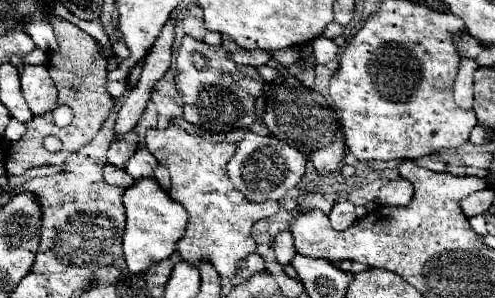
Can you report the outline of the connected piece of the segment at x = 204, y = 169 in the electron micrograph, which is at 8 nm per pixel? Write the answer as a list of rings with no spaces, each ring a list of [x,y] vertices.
[[[170,125],[162,131],[146,131],[146,147],[158,159],[158,163],[170,171],[170,197],[188,211],[186,233],[176,243],[176,253],[180,259],[192,265],[208,261],[222,277],[234,277],[240,271],[242,261],[256,251],[256,243],[250,235],[252,225],[258,219],[272,217],[280,209],[280,203],[252,203],[250,199],[244,199],[236,187],[232,187],[226,173],[226,163],[234,155],[236,143],[212,143],[200,135],[186,133],[178,125]]]

